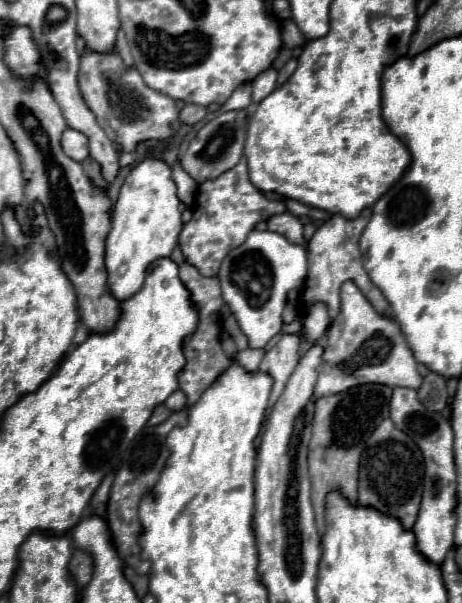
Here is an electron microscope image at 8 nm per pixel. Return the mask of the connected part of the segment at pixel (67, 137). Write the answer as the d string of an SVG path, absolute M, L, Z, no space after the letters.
M67 128L67 130L63 132L61 146L63 146L63 152L65 152L69 158L77 160L77 162L83 162L83 160L89 156L87 138L85 138L81 132L73 130L73 128Z

